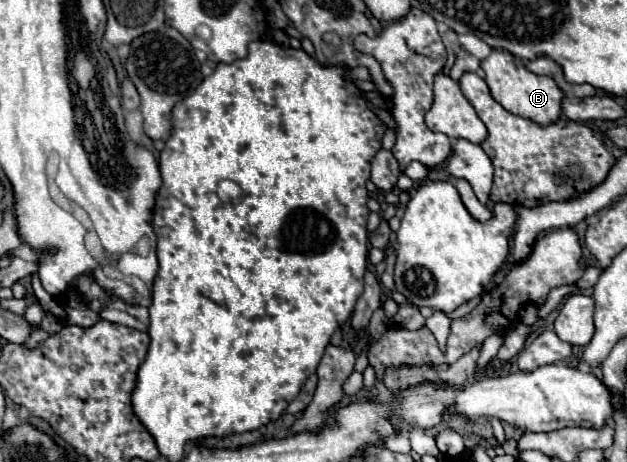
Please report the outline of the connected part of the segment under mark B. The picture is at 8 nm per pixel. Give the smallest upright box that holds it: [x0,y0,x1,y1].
[481,49,565,127]

